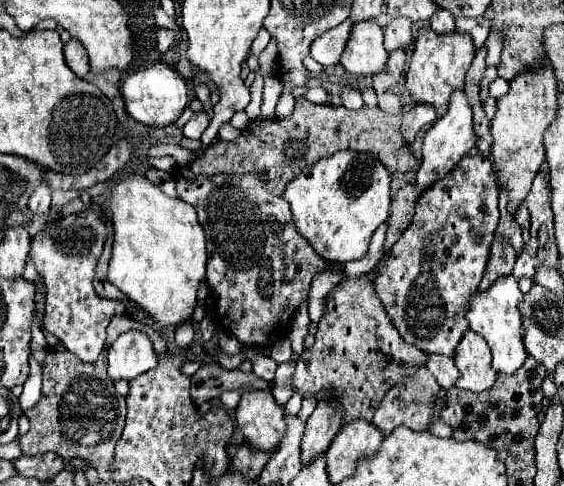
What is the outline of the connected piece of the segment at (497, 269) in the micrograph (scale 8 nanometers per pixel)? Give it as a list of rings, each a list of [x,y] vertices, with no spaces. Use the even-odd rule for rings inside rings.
[[[496,238],[490,250],[490,258],[488,258],[488,266],[486,266],[486,274],[480,282],[480,292],[488,290],[488,286],[492,286],[492,282],[496,282],[502,276],[510,276],[512,268],[516,262],[516,254],[512,252],[512,246],[506,240]]]

